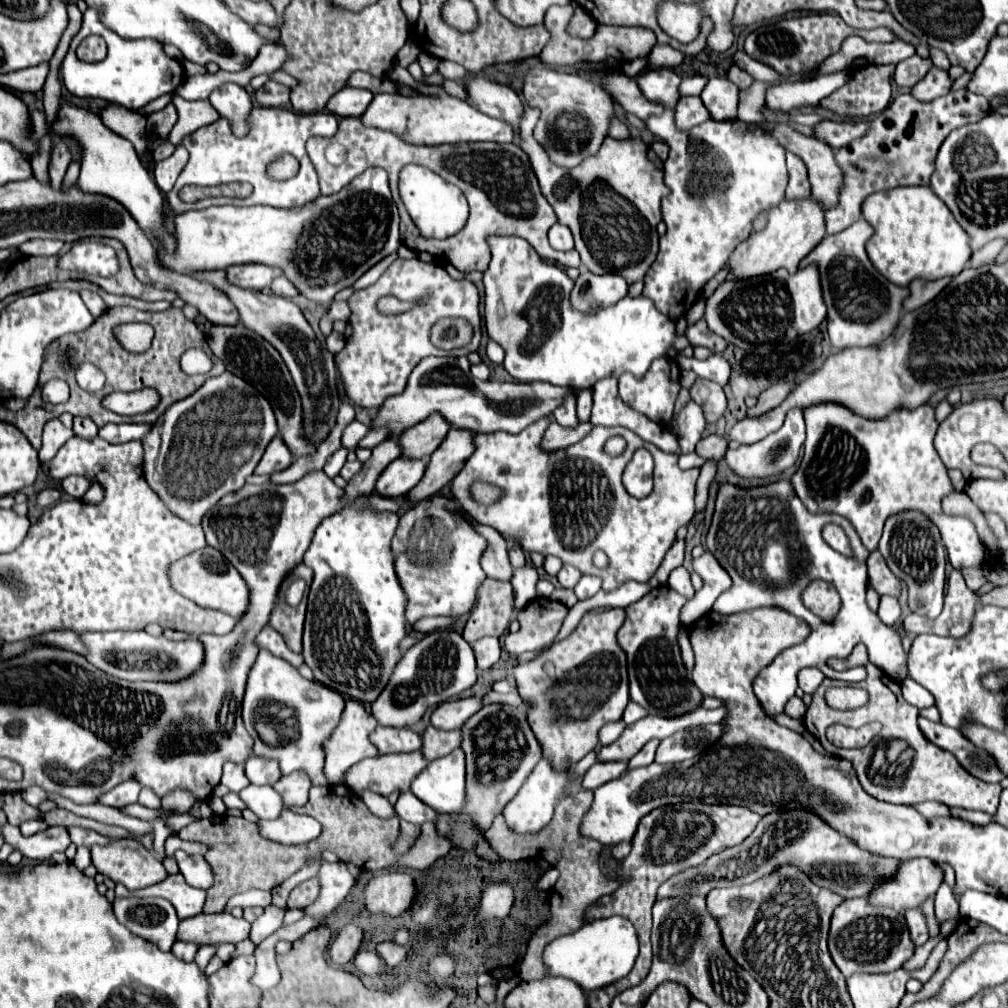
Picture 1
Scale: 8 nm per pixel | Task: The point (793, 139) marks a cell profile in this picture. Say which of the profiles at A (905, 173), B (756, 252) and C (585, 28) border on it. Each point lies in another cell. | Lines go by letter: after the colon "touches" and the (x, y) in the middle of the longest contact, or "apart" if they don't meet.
A: touches (843, 180)
B: touches (818, 201)
C: apart

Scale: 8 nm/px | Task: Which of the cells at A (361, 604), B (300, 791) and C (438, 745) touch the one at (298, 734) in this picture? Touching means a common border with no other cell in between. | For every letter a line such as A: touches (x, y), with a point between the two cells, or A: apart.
A: touches (330, 687)
B: touches (304, 773)
C: apart

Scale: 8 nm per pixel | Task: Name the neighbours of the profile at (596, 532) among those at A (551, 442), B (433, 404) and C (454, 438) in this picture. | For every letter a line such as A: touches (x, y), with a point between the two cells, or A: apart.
A: touches (562, 448)
B: touches (510, 432)
C: touches (466, 460)

